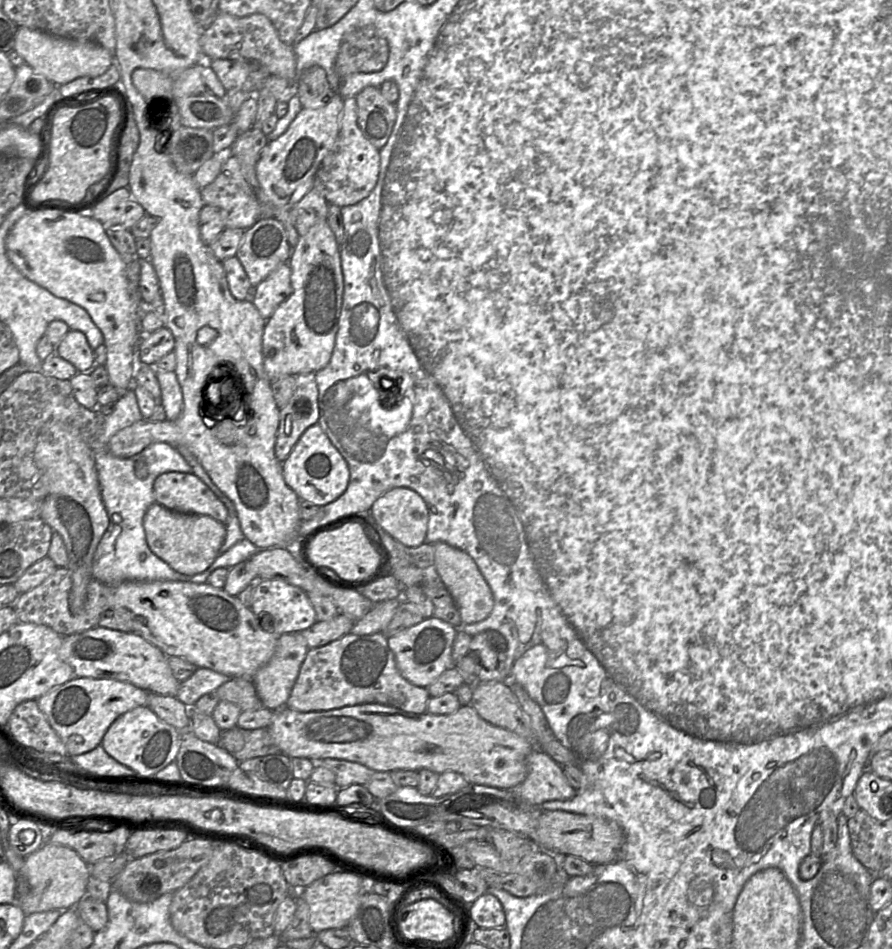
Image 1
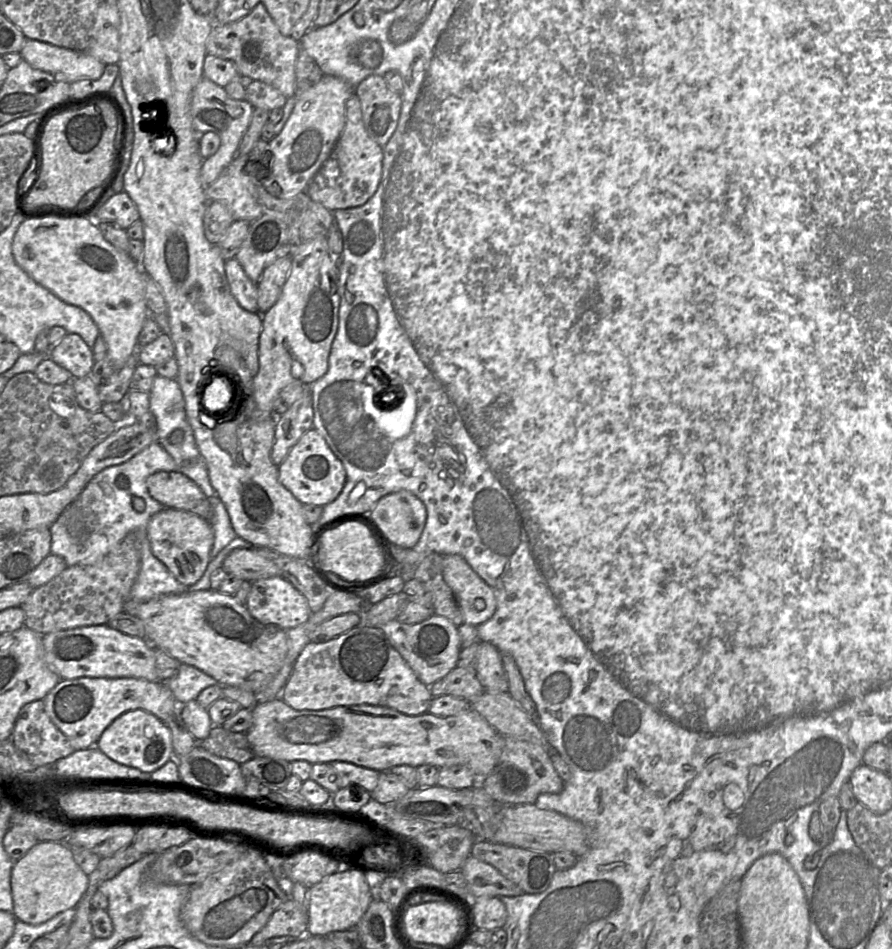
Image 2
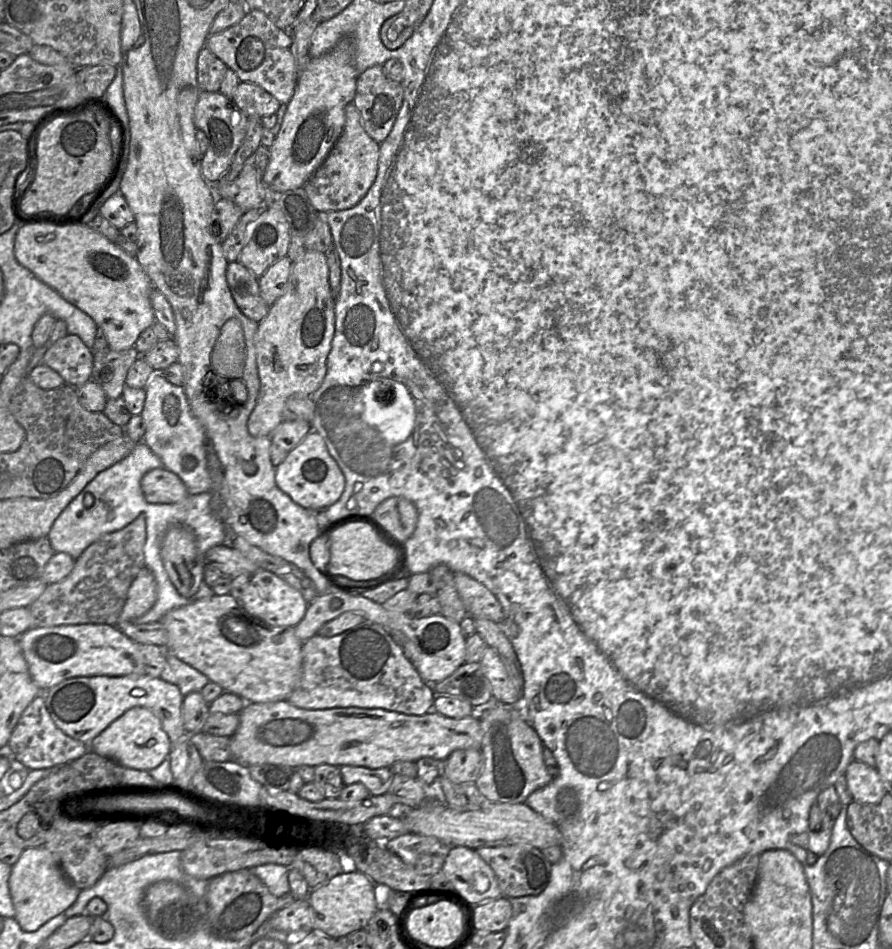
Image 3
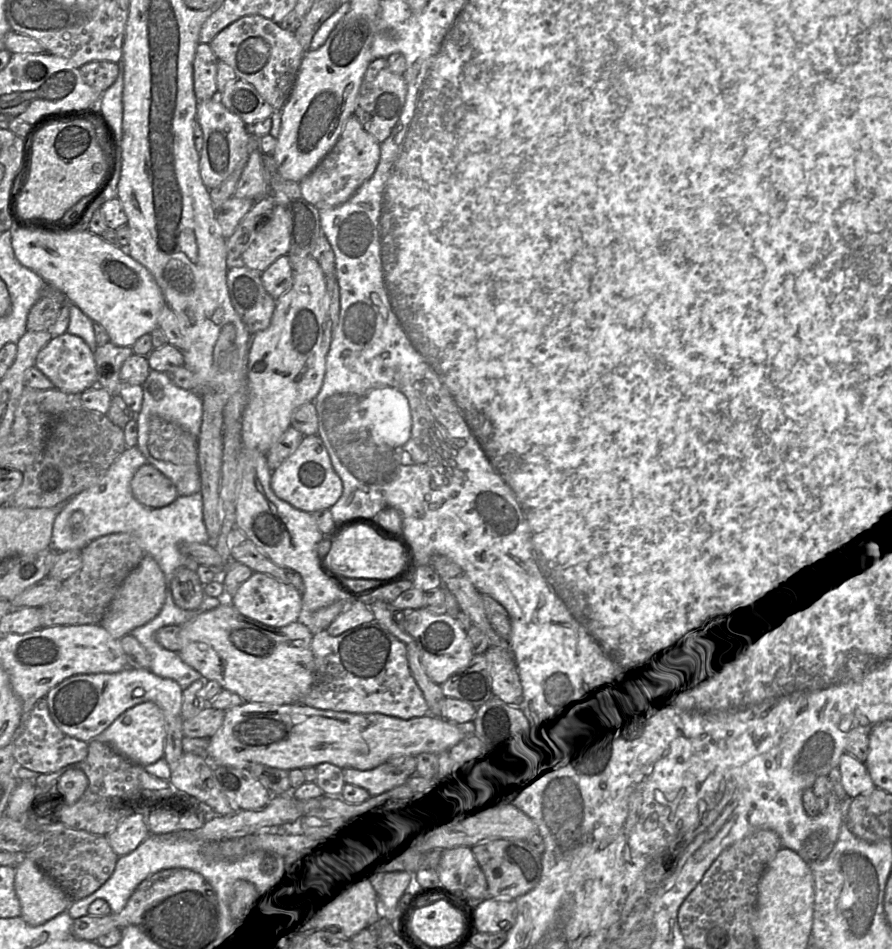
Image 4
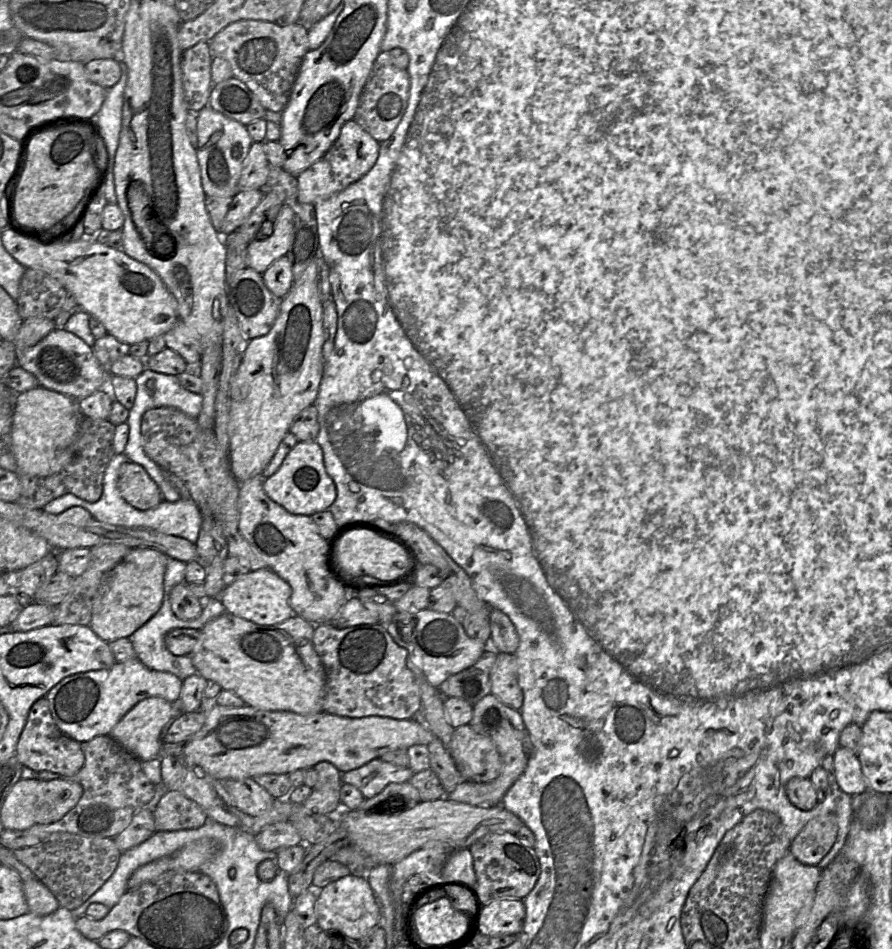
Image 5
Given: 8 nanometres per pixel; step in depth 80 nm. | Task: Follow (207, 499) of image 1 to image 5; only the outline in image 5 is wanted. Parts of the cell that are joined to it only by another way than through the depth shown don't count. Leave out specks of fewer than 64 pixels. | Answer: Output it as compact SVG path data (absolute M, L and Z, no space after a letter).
M130 461L120 467L117 487L121 497L138 510L154 508L163 501L160 488L147 471Z

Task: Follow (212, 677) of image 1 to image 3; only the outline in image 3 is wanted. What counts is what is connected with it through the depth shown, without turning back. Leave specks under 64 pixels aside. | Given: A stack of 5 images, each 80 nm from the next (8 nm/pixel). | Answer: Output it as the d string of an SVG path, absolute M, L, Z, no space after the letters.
M169 653L160 678L176 685L183 696L191 692L201 692L210 681L204 674Z

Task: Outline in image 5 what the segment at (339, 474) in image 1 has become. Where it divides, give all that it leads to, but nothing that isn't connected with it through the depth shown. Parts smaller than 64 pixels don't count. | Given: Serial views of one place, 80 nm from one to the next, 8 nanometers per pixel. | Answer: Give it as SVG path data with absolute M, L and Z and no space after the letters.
M316 441L298 442L287 454L280 468L263 480L265 494L294 515L312 516L329 510L336 499L336 486L324 465L323 451Z

